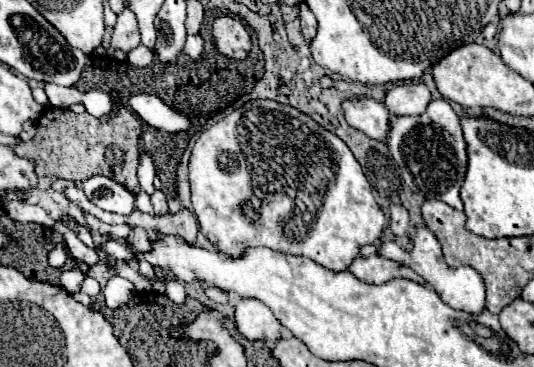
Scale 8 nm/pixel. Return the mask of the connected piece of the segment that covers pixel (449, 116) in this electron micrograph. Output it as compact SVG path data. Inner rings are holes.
M444 98L432 100L426 112L418 116L392 114L386 144L390 148L392 158L402 170L402 180L410 186L414 194L422 194L424 198L436 198L446 202L454 210L462 210L462 200L458 192L466 172L464 138L462 138L458 114Z

